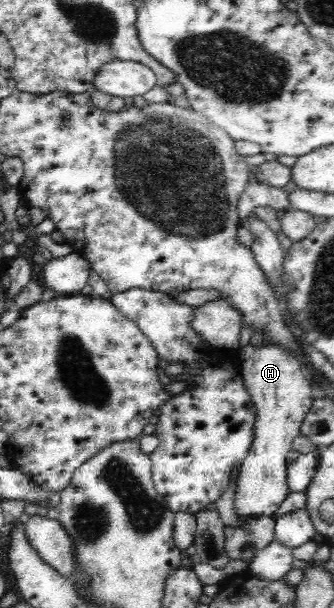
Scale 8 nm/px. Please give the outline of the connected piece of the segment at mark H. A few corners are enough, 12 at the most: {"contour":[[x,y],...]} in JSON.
{"contour":[[279,343],[238,348],[257,409],[234,511],[272,515],[286,455],[312,407],[310,379]]}

